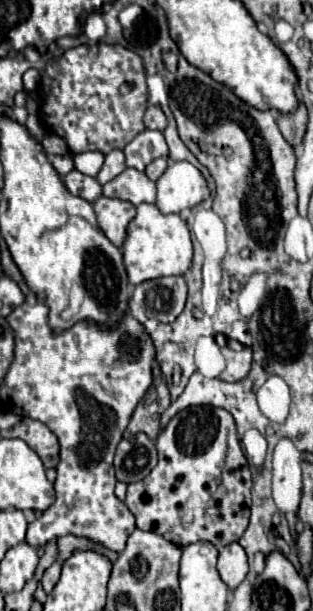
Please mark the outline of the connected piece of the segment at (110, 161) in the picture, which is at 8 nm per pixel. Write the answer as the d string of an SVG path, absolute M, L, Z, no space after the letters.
M114 150L114 152L110 152L110 154L106 156L104 166L102 166L100 174L96 176L96 180L98 180L100 184L106 184L106 182L110 182L112 178L116 178L124 168L126 168L126 164L124 164L124 154L122 154L120 150Z

